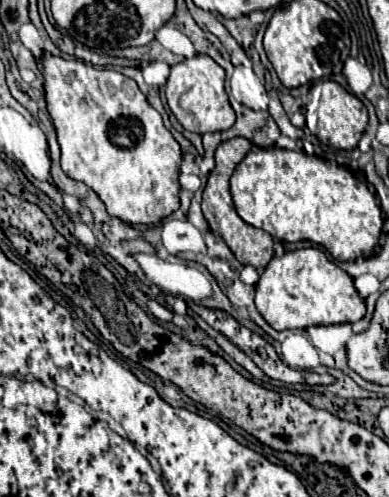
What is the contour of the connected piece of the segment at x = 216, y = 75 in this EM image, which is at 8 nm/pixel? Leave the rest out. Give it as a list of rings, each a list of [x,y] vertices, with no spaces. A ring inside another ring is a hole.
[[[197,54],[191,60],[171,66],[171,74],[165,84],[165,96],[175,118],[189,132],[221,132],[235,124],[235,112],[225,94],[225,70],[205,54]]]

